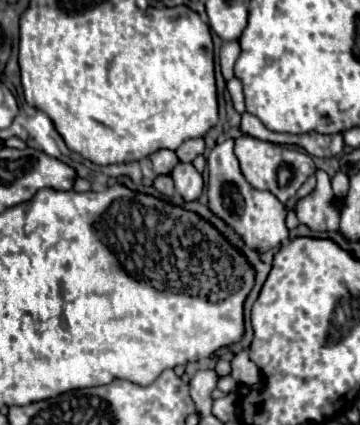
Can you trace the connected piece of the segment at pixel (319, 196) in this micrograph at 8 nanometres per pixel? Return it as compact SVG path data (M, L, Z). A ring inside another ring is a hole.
M318 170L316 178L316 190L298 202L296 216L314 232L338 232L340 212L332 206L334 192L330 186L330 176L324 170Z

